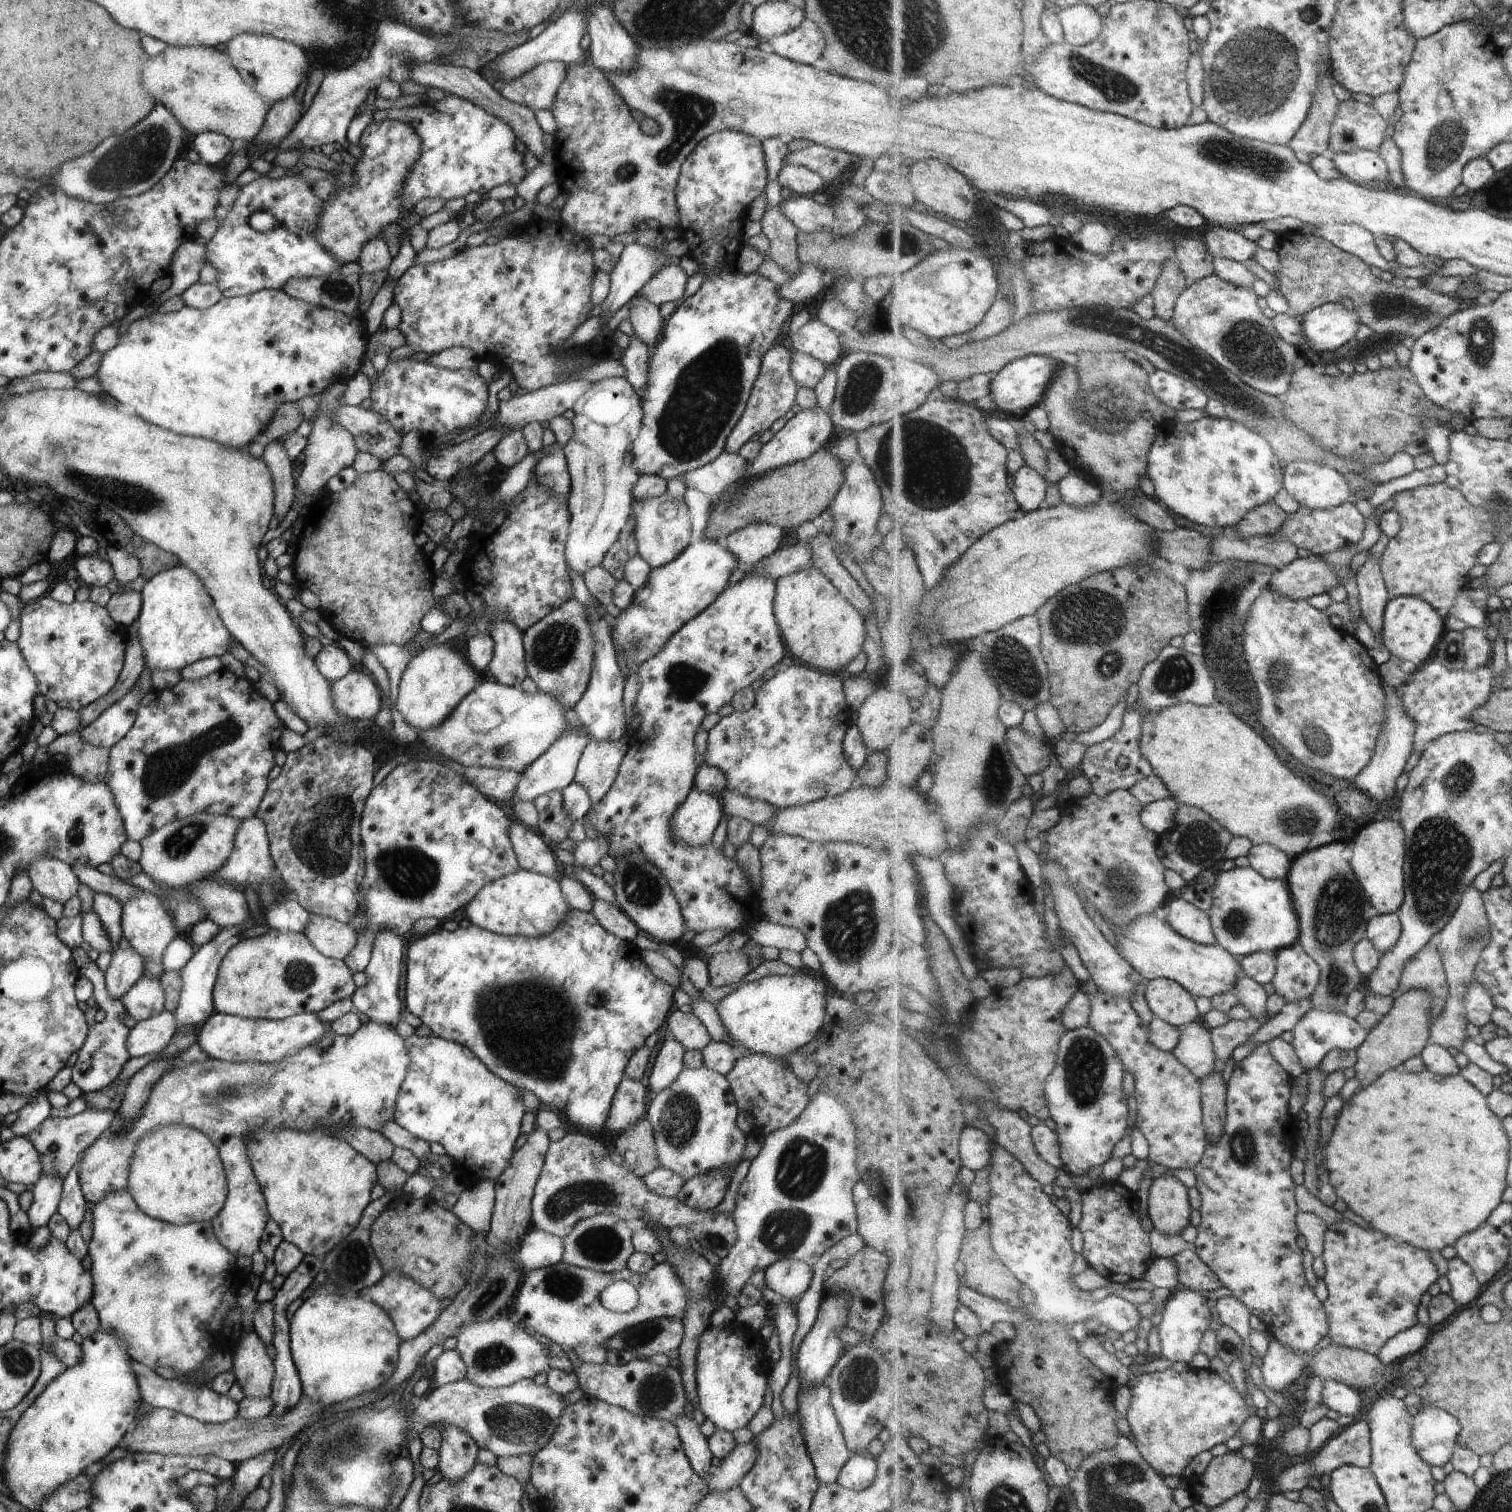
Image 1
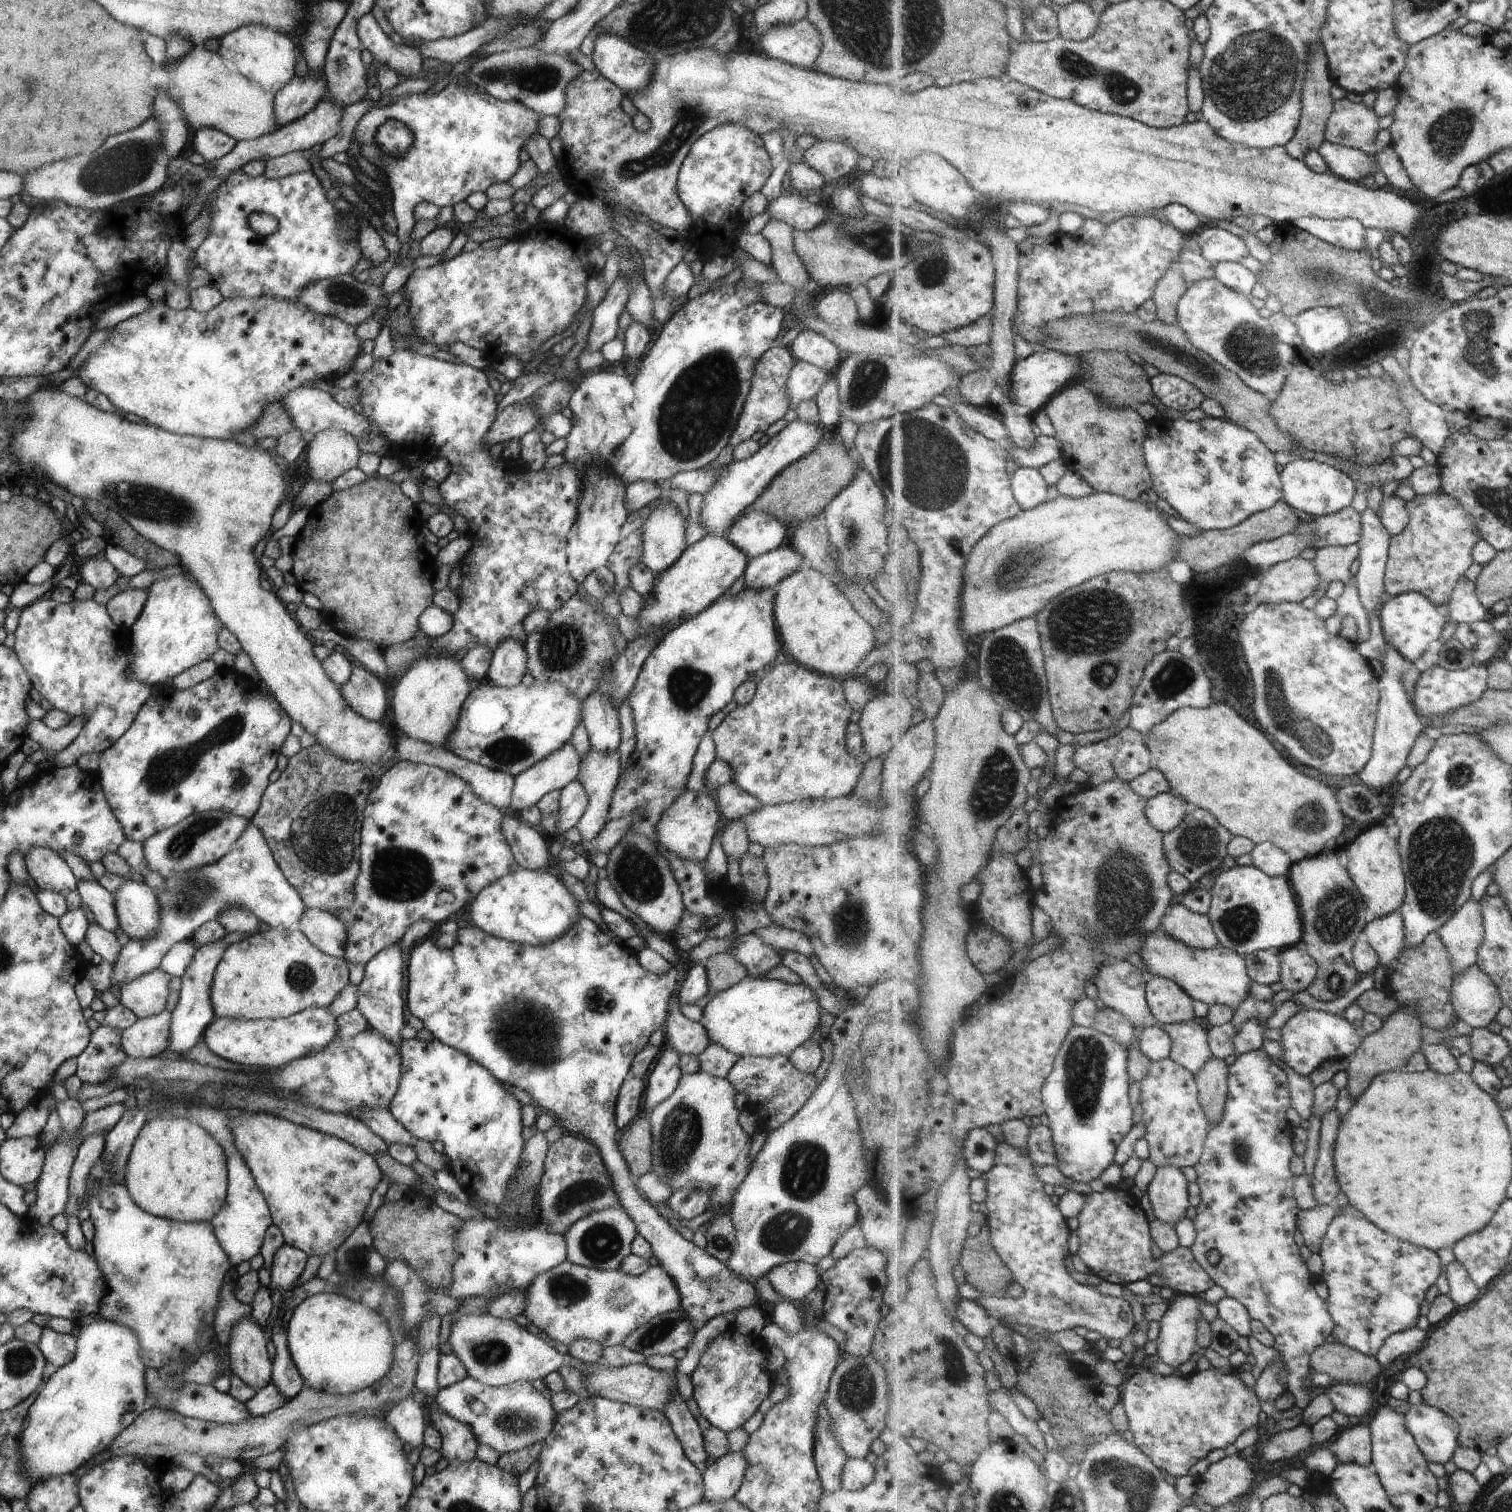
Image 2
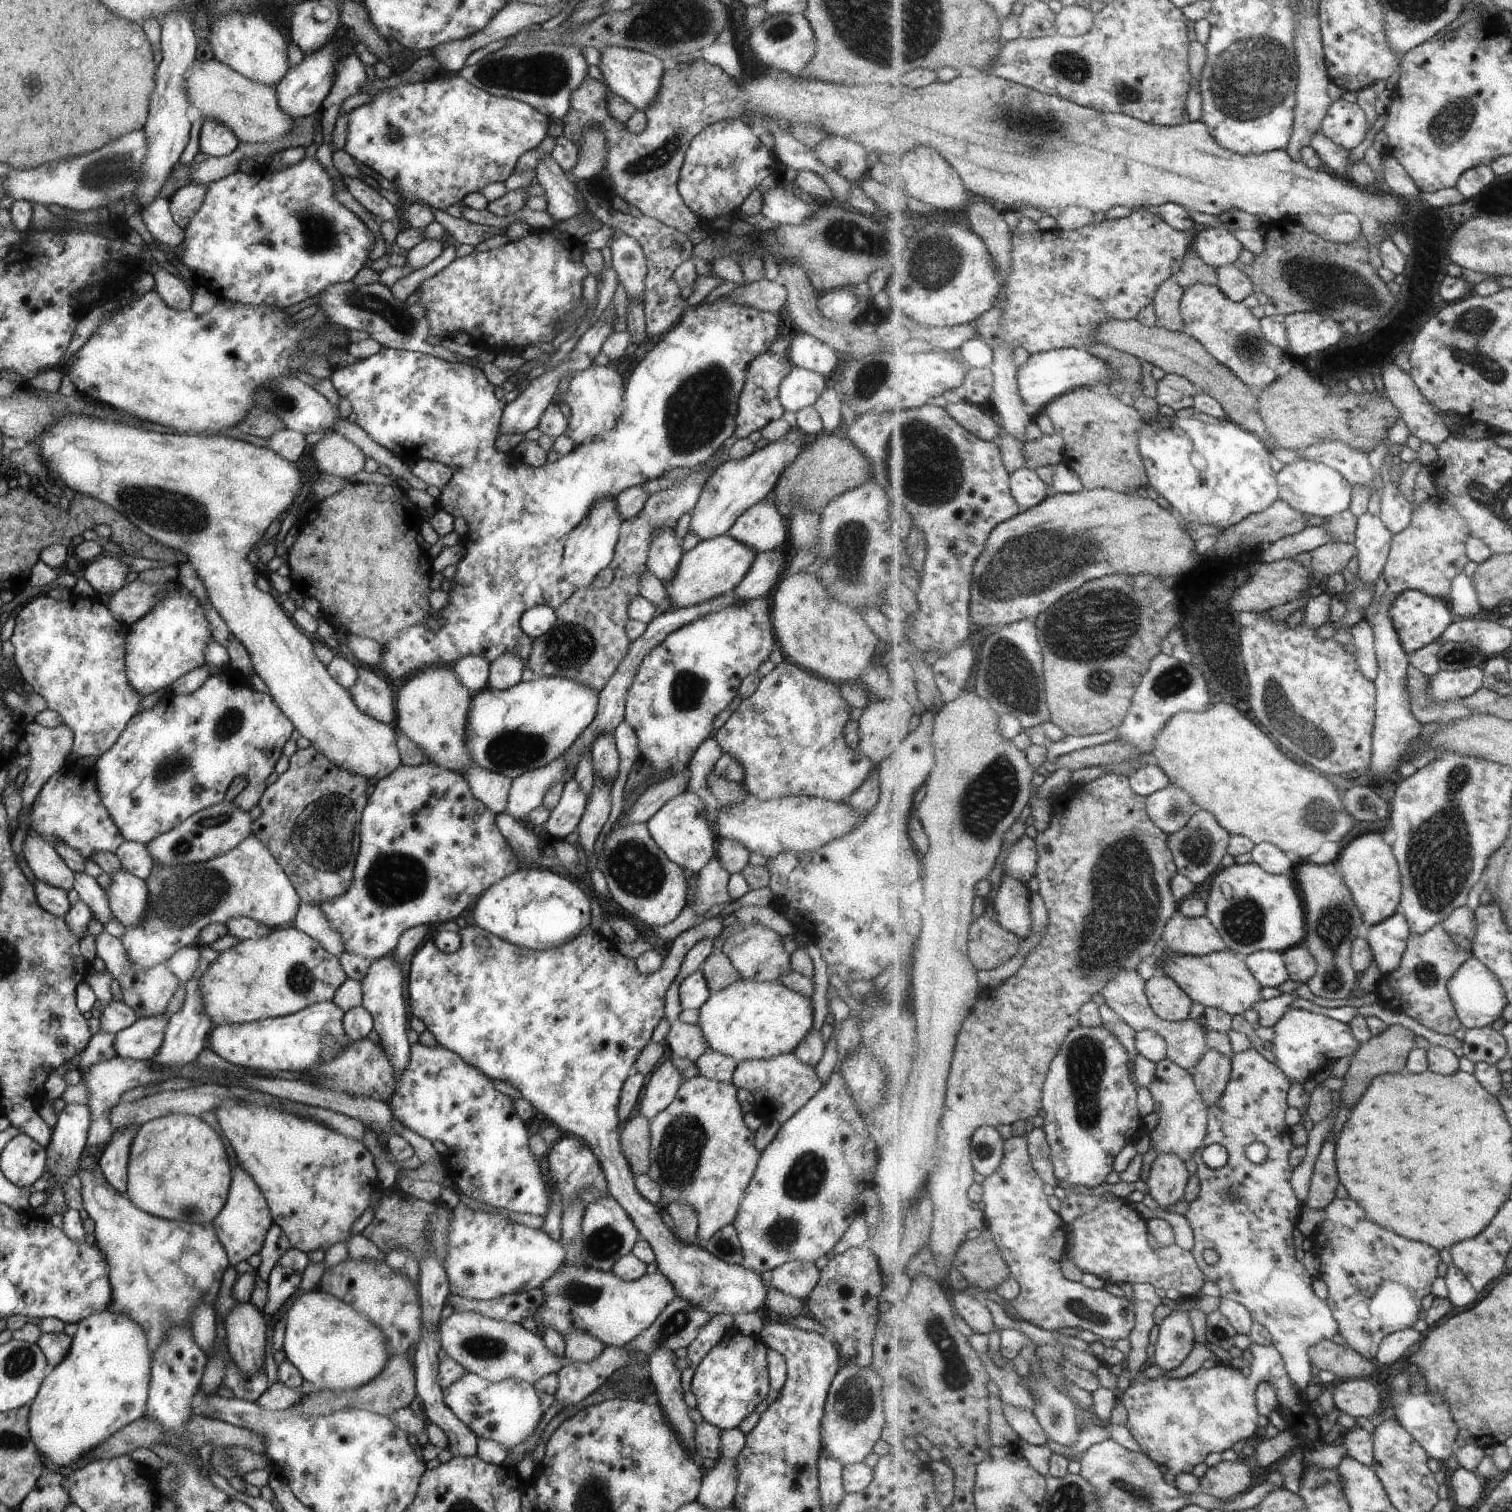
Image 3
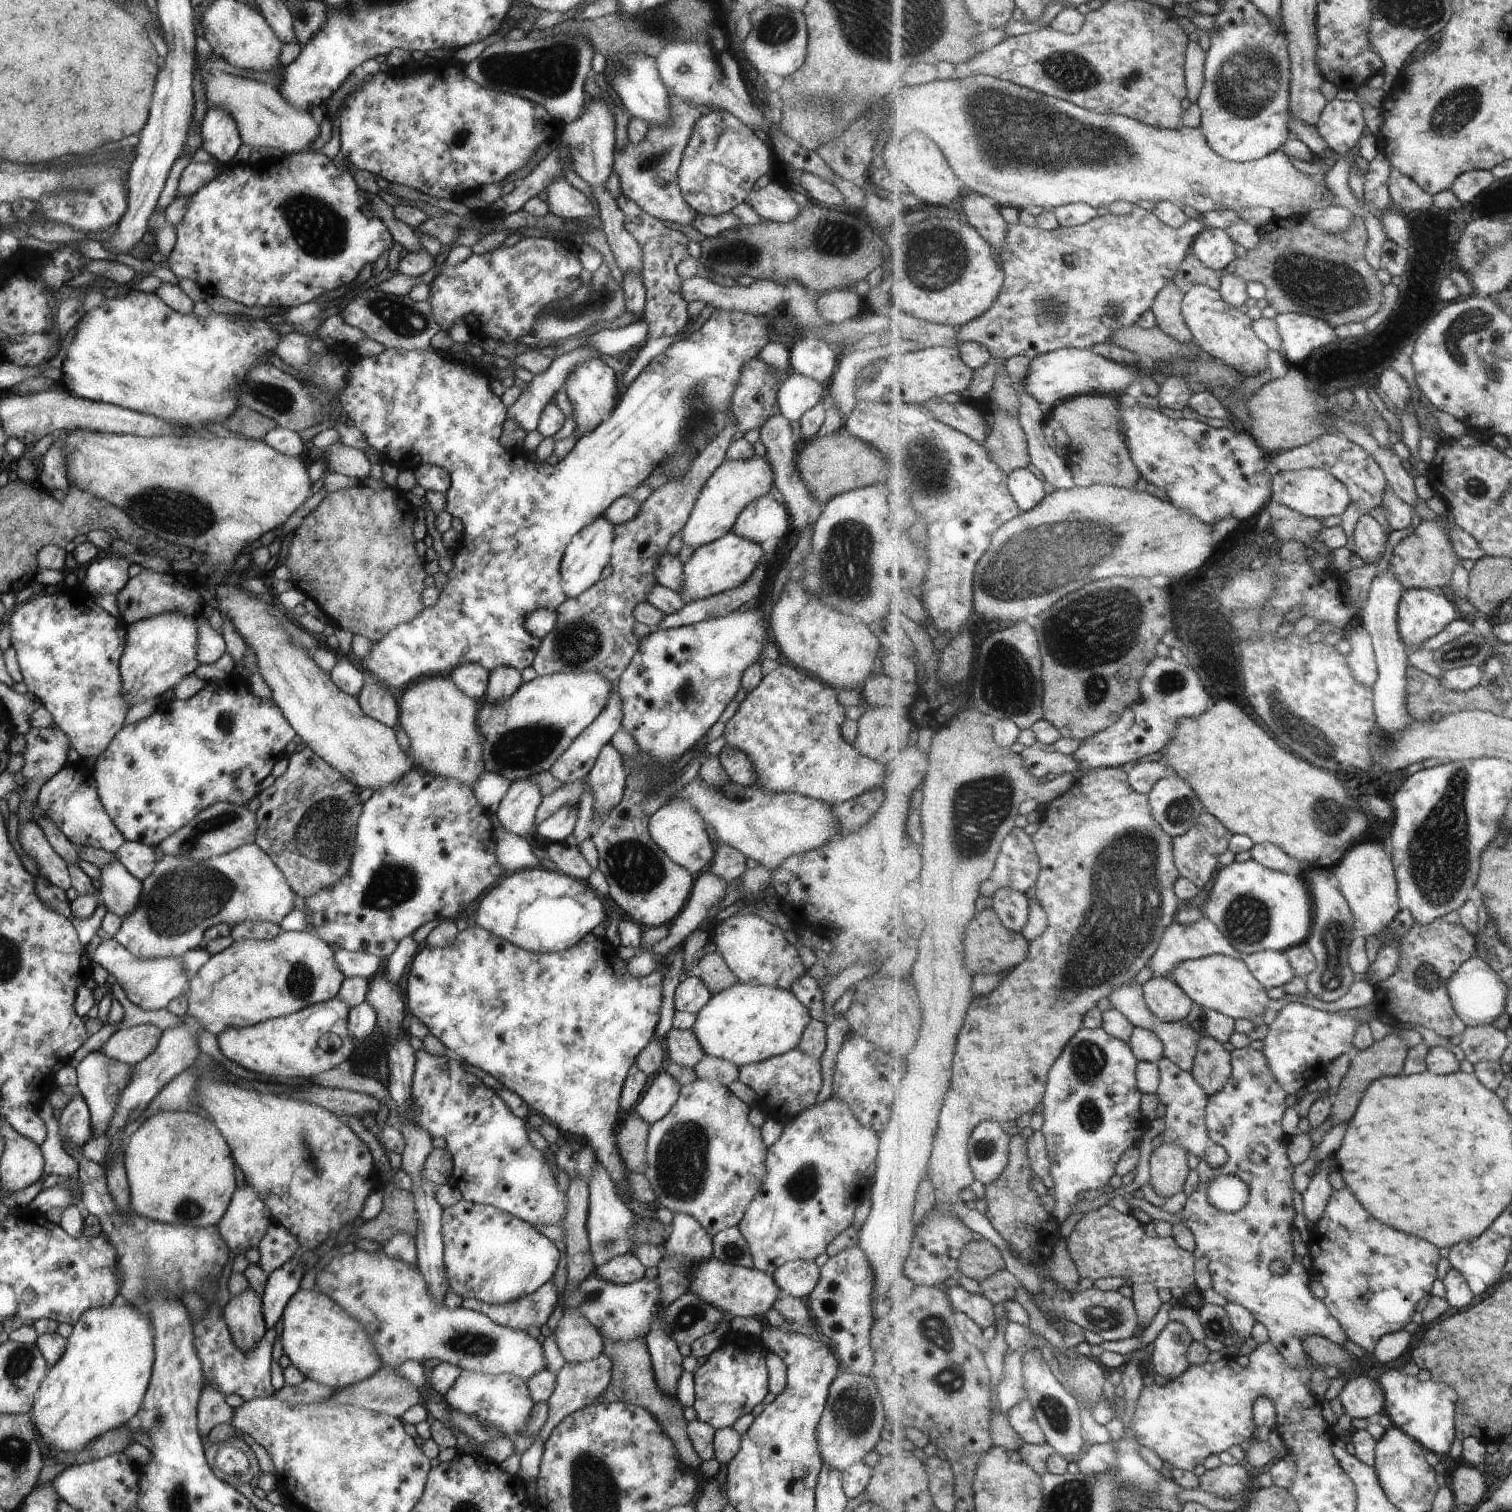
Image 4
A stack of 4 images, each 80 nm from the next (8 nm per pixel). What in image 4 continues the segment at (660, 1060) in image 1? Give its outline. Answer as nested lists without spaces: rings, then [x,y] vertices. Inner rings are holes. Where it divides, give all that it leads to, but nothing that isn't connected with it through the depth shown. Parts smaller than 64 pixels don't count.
[[[659,1070],[643,1091],[641,1098],[634,1104],[631,1112],[648,1125],[653,1124],[671,1110],[678,1098],[679,1089],[680,1086],[675,1082],[675,1078]]]

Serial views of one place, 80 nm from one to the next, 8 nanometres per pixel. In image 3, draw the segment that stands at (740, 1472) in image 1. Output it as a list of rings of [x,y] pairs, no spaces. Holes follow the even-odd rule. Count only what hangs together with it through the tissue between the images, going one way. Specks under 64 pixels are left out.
[[[716,1459],[714,1466],[703,1475],[696,1501],[713,1510],[730,1506],[736,1487],[736,1476],[733,1459]]]

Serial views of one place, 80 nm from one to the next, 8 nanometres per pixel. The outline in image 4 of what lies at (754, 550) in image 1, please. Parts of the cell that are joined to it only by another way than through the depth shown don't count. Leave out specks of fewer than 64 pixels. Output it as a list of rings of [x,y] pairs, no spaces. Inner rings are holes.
[[[769,494],[751,500],[735,518],[730,529],[733,534],[762,543],[770,536],[778,540],[787,532],[788,511],[783,503]]]

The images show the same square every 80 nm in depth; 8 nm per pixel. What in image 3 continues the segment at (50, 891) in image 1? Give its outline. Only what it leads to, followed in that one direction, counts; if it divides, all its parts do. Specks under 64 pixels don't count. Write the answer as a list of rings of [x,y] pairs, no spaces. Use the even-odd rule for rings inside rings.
[[[27,834],[22,842],[22,854],[34,880],[43,881],[66,893],[71,890],[74,874],[55,849],[39,835]]]

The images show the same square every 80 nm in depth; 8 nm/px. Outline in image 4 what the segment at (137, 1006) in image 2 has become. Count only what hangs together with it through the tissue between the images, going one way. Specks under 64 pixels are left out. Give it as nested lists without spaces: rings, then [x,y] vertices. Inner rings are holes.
[[[113,936],[90,950],[87,954],[91,962],[96,962],[113,975],[122,988],[127,1000],[139,1006],[141,1010],[157,1010],[166,1008],[167,1003],[185,990],[187,984],[185,971],[180,963],[180,956],[160,959],[137,959],[127,949],[124,949]]]

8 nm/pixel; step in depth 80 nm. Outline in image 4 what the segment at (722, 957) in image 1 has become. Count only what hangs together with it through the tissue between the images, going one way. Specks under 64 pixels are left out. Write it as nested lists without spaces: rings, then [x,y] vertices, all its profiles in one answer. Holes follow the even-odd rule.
[[[715,951],[705,953],[698,960],[696,971],[701,982],[711,994],[726,989],[738,981],[731,970],[727,968],[725,960]]]

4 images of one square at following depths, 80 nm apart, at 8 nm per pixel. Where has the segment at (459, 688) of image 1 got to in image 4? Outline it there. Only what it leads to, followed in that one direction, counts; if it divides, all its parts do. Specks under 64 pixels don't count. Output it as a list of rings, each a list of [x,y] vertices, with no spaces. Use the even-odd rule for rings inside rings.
[[[433,675],[407,686],[399,696],[397,724],[409,737],[409,757],[412,759],[413,766],[426,770],[427,773],[460,782],[472,790],[472,784],[481,773],[485,773],[483,759],[480,757],[483,738],[476,731],[478,706],[479,702],[459,690],[449,676]]]

